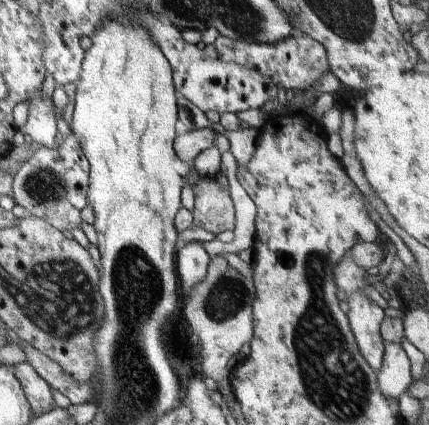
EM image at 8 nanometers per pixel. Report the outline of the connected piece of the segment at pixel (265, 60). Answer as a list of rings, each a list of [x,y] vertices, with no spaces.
[[[298,35],[292,39],[266,44],[242,43],[242,41],[232,41],[227,37],[218,36],[213,44],[222,61],[234,62],[240,67],[258,71],[261,75],[270,77],[270,81],[276,86],[308,90],[308,87],[312,87],[324,75],[324,71],[331,71],[326,48],[310,36]]]

